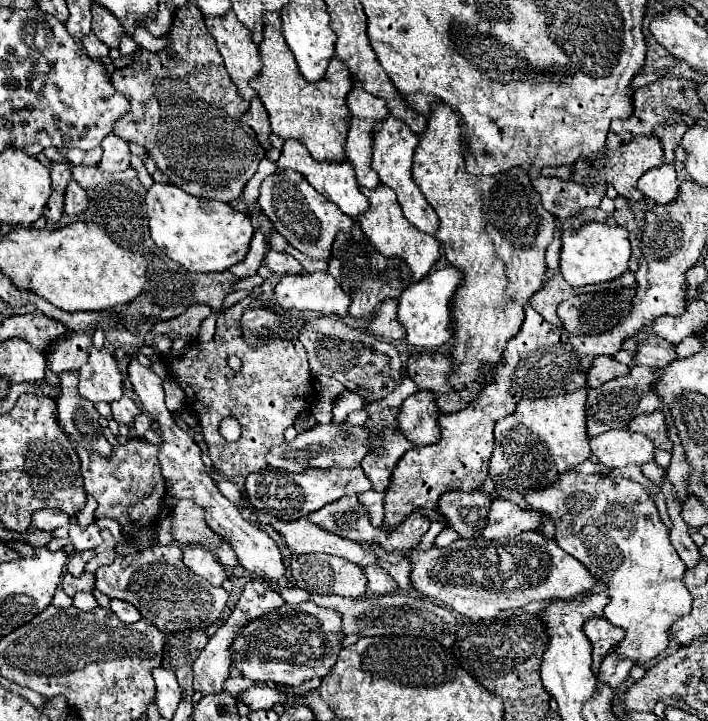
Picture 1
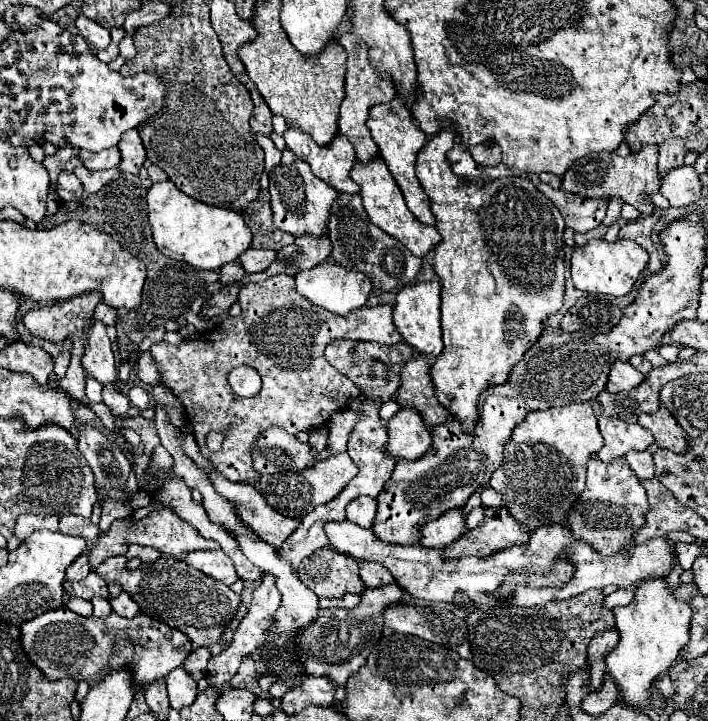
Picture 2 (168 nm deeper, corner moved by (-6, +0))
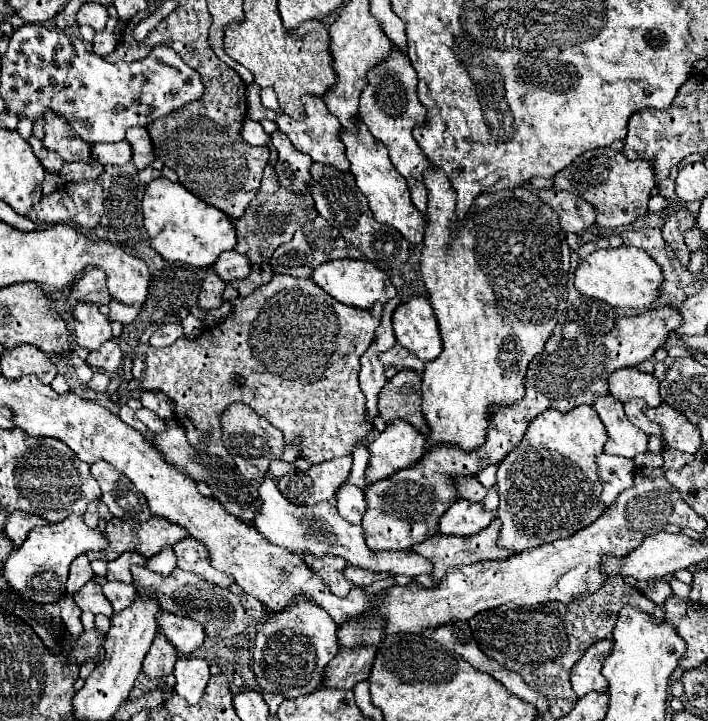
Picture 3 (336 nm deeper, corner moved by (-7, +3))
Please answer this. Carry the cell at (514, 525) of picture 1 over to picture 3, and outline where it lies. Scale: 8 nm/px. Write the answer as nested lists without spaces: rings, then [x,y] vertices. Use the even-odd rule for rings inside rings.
[[[496,518],[488,528],[484,528],[482,532],[478,532],[474,536],[442,536],[442,534],[436,534],[436,536],[424,540],[422,544],[414,544],[410,548],[410,552],[420,554],[432,562],[432,578],[434,578],[434,582],[438,582],[448,568],[456,568],[456,566],[464,566],[464,564],[476,564],[476,562],[484,562],[484,560],[506,560],[508,556],[512,556],[514,552],[504,550],[496,544],[498,530],[500,530],[500,520]]]

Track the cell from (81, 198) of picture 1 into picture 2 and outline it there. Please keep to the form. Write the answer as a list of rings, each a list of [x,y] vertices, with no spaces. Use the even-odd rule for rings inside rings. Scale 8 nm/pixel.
[[[61,173],[57,179],[57,193],[65,203],[73,201],[73,199],[81,201],[83,199],[83,185],[73,173]]]

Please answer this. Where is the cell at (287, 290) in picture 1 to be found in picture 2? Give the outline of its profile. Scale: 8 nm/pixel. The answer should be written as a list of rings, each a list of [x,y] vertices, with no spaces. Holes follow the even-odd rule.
[[[325,261],[309,271],[301,271],[301,275],[295,275],[295,291],[305,299],[309,299],[313,305],[325,307],[335,315],[347,315],[353,309],[359,309],[365,305],[371,293],[371,279],[365,273],[347,271],[331,261]]]

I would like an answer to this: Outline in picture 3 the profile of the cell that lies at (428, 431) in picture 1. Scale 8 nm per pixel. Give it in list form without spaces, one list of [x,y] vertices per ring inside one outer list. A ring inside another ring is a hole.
[[[394,420],[392,424],[386,426],[384,432],[380,432],[372,442],[370,442],[370,468],[366,470],[366,480],[370,484],[384,480],[392,476],[394,472],[414,466],[426,452],[426,436],[422,436],[416,428],[406,424],[404,420]]]

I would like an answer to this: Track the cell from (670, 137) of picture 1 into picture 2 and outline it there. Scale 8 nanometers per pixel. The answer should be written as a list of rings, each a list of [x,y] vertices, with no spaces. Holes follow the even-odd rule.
[[[671,137],[667,141],[663,141],[659,145],[659,173],[665,173],[669,169],[673,169],[675,165],[683,163],[687,149],[685,149],[685,141],[679,137]]]

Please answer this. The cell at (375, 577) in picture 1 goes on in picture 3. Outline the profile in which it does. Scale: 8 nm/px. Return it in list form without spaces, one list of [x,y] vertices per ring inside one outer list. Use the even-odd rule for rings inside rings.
[[[346,566],[344,568],[344,578],[350,580],[352,584],[356,586],[370,586],[372,582],[376,580],[384,580],[388,578],[388,574],[382,574],[382,572],[372,572],[372,570],[364,570],[364,568],[358,568],[358,566]]]

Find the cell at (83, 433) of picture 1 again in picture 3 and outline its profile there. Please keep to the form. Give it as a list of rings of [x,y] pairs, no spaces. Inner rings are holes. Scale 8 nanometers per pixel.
[[[96,462],[90,468],[102,488],[102,502],[116,518],[146,522],[152,516],[142,492],[138,492],[116,468],[110,468],[108,462]]]

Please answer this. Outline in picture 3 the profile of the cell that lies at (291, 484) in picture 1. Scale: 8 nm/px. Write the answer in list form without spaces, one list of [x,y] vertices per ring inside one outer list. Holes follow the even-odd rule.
[[[350,456],[322,462],[308,470],[292,470],[278,478],[280,492],[296,504],[318,504],[332,500],[350,474]]]

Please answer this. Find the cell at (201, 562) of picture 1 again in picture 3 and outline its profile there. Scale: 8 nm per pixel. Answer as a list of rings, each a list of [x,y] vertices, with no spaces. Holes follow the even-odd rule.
[[[192,538],[180,540],[178,544],[174,544],[174,554],[178,558],[180,570],[194,572],[194,574],[202,576],[202,580],[206,580],[210,584],[218,584],[222,588],[228,588],[234,584],[232,576],[222,574],[216,568],[212,568],[206,548],[202,548],[202,544],[198,544],[196,540],[192,540]]]

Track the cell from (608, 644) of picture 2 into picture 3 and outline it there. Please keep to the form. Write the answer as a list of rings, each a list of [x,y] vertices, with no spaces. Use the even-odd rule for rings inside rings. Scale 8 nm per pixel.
[[[600,640],[572,668],[570,682],[572,682],[572,690],[578,694],[578,698],[586,696],[588,692],[608,692],[606,678],[602,676],[600,670],[602,670],[602,662],[610,654],[610,650],[612,650],[612,642]]]

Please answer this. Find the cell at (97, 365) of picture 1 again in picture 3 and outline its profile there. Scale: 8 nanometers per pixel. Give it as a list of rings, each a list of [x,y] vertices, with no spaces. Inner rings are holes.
[[[78,302],[72,310],[74,314],[74,334],[76,342],[82,348],[96,350],[100,348],[106,340],[110,340],[110,322],[108,318],[98,312],[98,306],[92,302]]]

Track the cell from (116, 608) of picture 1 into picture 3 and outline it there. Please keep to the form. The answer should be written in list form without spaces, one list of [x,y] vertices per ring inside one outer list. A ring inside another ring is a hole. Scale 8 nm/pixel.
[[[106,582],[102,586],[102,592],[110,600],[114,612],[120,612],[120,610],[128,608],[134,602],[136,588],[132,584],[124,584],[124,582]]]

